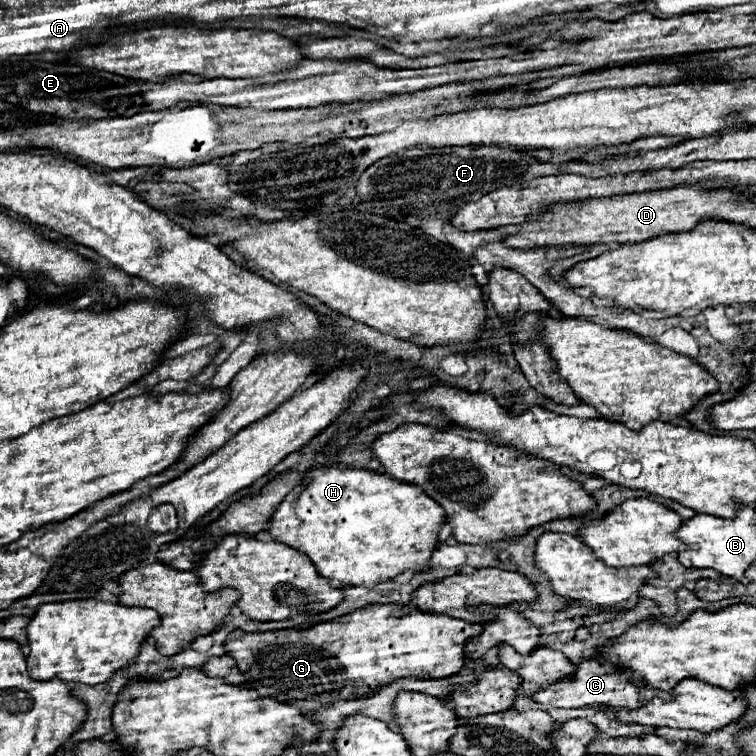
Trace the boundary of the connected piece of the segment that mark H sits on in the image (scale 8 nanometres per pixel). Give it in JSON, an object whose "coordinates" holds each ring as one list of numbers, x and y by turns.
{"coordinates":[[313,468,309,470,307,478,305,478,305,490,301,492,301,496,295,500,295,502,281,502,279,508,275,510,271,522,269,522,269,534,275,536,279,542,303,552,309,556,309,560,315,564,317,572,325,578,331,578,331,580,337,580,341,584,351,584,351,586,365,586,365,588,373,588,377,586,379,582,387,582,387,580,395,580,395,576,403,574,405,570,413,570,413,572,423,572,423,570,429,570,431,568,431,554,433,550,439,546,439,532,441,528,445,526,447,522,447,514,443,512,443,508,431,500,421,488,417,488,415,484,407,484,407,482,399,482,387,474,375,474,371,470,353,470,353,468,347,468,347,470,339,470,339,468]]}

